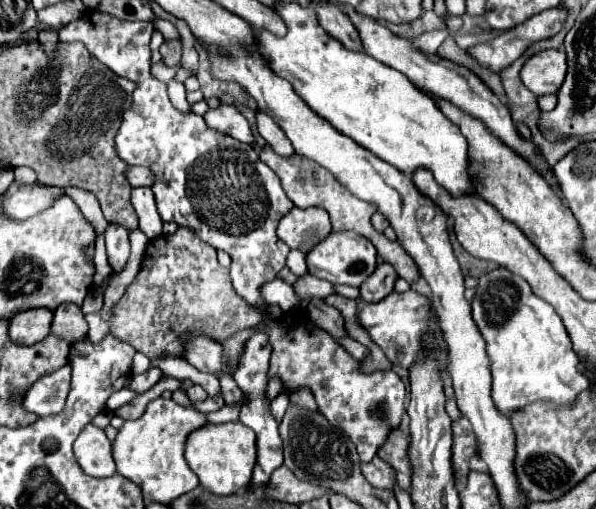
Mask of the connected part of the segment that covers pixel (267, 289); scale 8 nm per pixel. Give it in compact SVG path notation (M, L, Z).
M269 280L265 282L261 288L261 298L267 302L267 304L277 304L283 308L283 312L291 312L299 306L299 298L295 296L293 292L293 286L283 282L283 280Z

